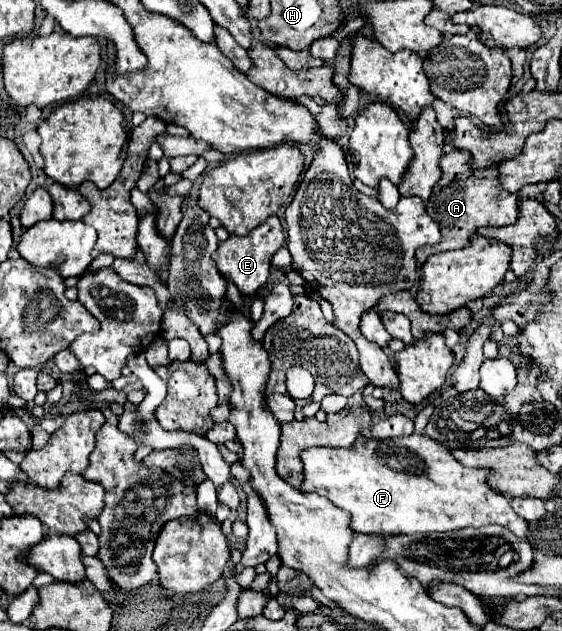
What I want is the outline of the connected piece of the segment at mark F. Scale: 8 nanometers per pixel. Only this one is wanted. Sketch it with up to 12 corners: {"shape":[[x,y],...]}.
{"shape":[[425,435],[301,451],[357,533],[527,521]]}

